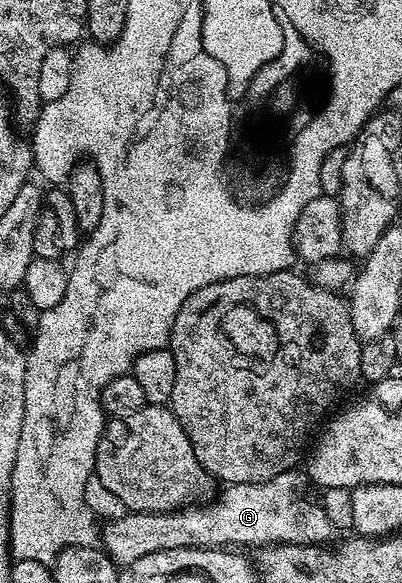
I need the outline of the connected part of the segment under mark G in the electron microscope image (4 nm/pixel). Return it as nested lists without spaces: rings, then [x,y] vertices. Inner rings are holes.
[[[295,467],[276,475],[276,479],[268,479],[255,485],[226,485],[219,501],[207,500],[195,503],[185,509],[175,509],[172,513],[131,513],[127,511],[120,519],[107,521],[100,529],[100,545],[106,556],[112,558],[114,564],[125,567],[136,563],[136,559],[144,559],[144,555],[156,555],[156,551],[172,551],[173,549],[196,549],[205,551],[215,547],[234,547],[230,545],[320,545],[325,546],[336,530],[328,523],[328,515],[324,515],[319,494],[305,472]]]

